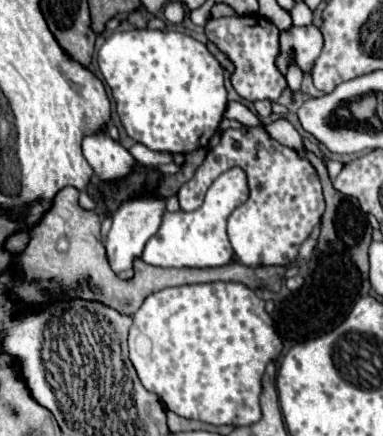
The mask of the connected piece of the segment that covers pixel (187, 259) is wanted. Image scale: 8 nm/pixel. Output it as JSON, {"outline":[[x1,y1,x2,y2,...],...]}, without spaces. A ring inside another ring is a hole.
{"outline":[[234,167,222,173,208,189,202,207,196,211,184,213,166,211,162,217,162,225,154,237,144,247,142,259,148,265,156,267,222,267,232,261,232,247,226,235,226,219,228,215,248,199,246,175,242,169]]}

